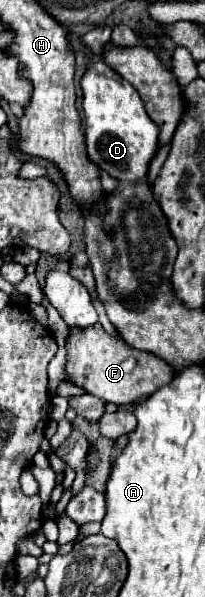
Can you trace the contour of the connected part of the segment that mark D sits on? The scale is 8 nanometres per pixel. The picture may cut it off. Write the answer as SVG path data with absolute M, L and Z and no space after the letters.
M102 58L88 64L80 80L84 98L82 112L86 122L86 152L94 164L118 180L140 180L158 150L158 126L148 118L138 92L118 76Z

